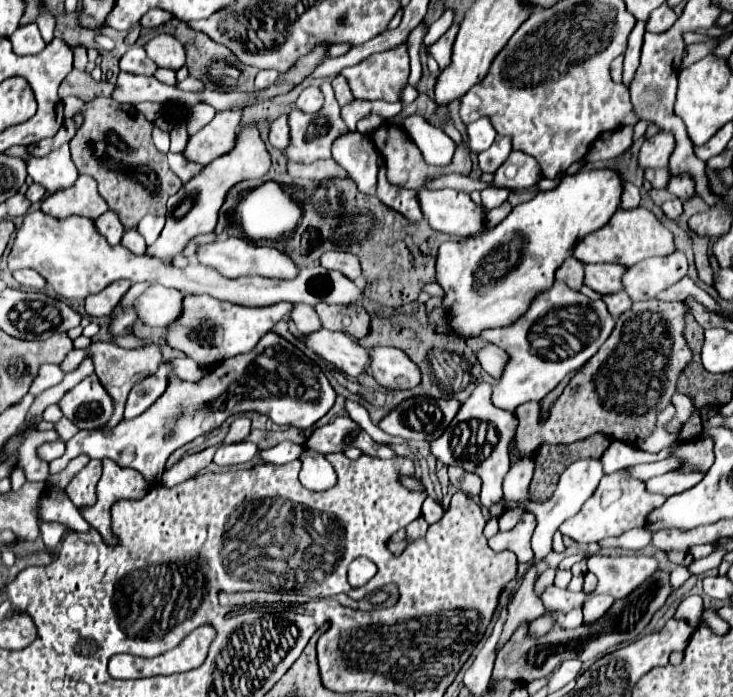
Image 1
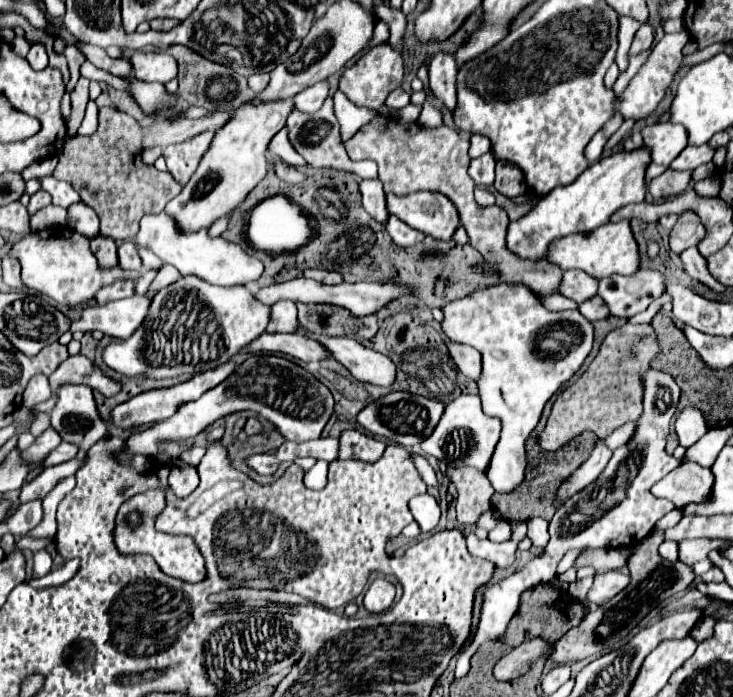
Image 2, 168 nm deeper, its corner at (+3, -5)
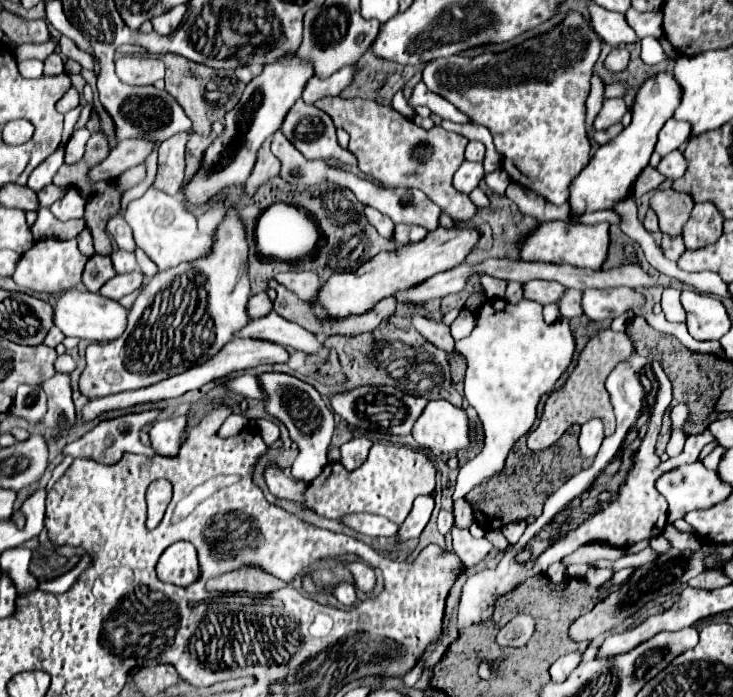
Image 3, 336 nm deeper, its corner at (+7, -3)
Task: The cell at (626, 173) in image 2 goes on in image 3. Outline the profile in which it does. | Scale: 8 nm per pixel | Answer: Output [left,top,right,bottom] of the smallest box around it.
[569,72,681,214]

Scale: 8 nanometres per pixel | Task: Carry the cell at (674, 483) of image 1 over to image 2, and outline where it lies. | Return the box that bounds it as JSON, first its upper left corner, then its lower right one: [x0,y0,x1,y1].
[651,462,713,508]

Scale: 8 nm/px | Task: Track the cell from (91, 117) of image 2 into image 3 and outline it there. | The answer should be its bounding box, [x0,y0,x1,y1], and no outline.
[65,128,91,164]

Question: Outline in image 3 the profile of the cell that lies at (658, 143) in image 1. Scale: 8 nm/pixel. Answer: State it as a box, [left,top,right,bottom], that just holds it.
[655,118,691,156]

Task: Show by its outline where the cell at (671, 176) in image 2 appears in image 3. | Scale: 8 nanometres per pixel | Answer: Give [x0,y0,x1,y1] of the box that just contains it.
[633,166,665,198]

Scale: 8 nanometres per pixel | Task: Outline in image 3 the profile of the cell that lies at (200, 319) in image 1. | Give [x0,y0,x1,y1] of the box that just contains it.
[79,208,251,400]

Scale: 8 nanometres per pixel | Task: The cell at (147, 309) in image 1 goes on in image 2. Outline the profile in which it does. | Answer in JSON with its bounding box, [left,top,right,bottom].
[71,296,151,338]

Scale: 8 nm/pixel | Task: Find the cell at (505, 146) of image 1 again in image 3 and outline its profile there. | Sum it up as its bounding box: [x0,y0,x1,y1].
[453,160,485,194]

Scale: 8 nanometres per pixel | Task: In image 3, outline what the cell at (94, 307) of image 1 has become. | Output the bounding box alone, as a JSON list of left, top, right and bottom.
[99,272,143,300]

